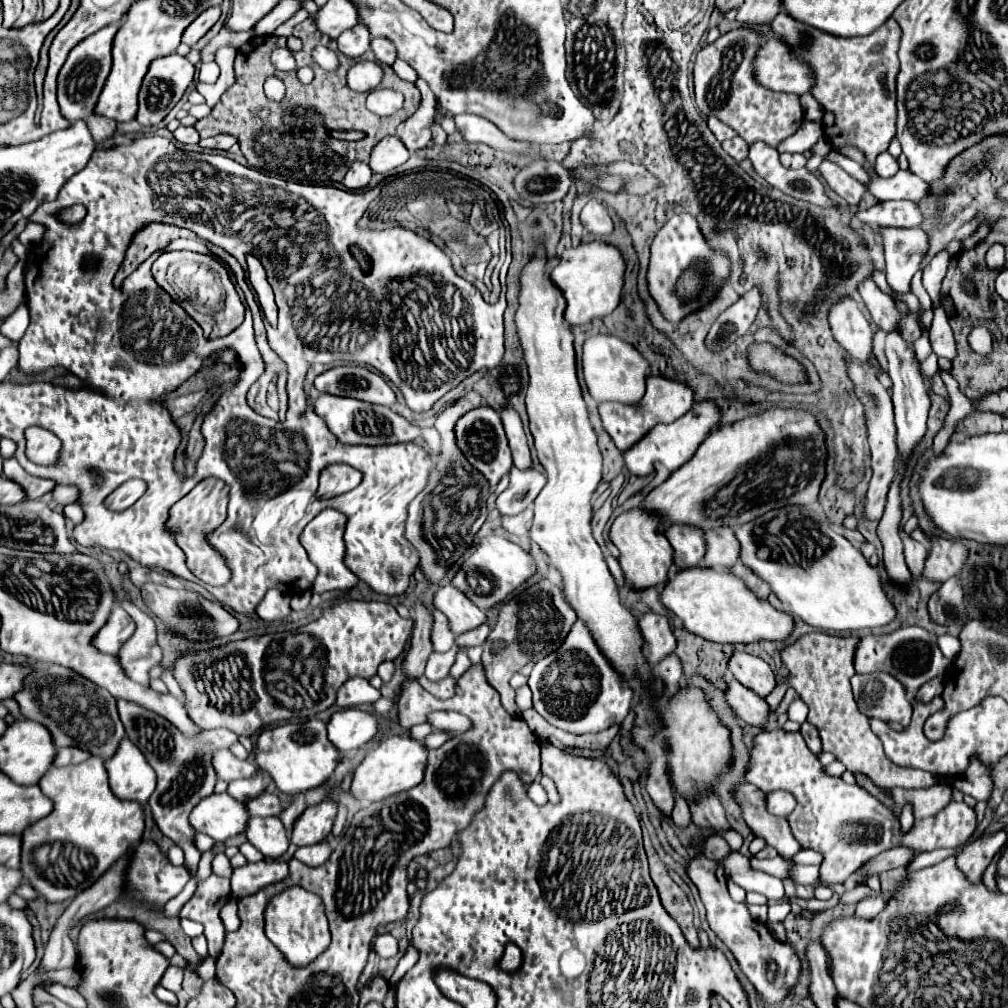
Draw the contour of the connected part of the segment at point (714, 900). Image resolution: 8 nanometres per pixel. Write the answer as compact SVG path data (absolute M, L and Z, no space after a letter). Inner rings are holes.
M698 854L692 860L688 860L686 874L690 876L690 880L696 884L698 892L700 892L702 904L706 908L706 918L708 918L712 932L734 954L742 974L752 982L756 992L760 992L766 998L768 1004L782 1002L788 996L788 990L798 982L798 976L800 976L800 960L794 954L792 946L778 942L770 934L766 924L752 920L746 904L738 904L730 898L728 888L726 888L728 878L726 878L726 872L724 872L720 862L710 860L704 854Z

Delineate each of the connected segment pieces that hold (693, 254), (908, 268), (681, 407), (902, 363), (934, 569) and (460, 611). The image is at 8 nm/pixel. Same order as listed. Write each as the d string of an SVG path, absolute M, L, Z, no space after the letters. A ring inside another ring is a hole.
M676 214L656 234L652 242L652 258L650 258L650 268L648 268L648 288L652 292L652 298L660 304L660 312L664 312L668 320L676 322L688 314L688 310L682 310L682 300L676 294L676 282L680 274L692 264L698 264L698 262L706 264L708 258L710 258L710 248L704 236L700 236L700 228L696 220L688 214Z
M876 228L876 232L884 244L888 284L896 292L910 292L910 280L928 250L926 234L920 228Z
M650 376L646 380L646 394L636 404L620 404L620 402L604 402L600 404L600 418L604 424L604 430L614 440L616 448L620 452L626 452L632 448L638 440L642 440L648 430L652 430L656 424L668 424L684 416L694 404L694 390L688 388L688 384L680 380L670 380L664 376Z
M898 332L886 334L886 360L888 360L888 376L892 380L892 402L896 414L896 428L898 428L898 448L900 448L900 470L904 460L910 456L912 448L922 440L926 432L926 418L930 410L930 400L926 392L926 384L920 376L920 364L916 362L912 346L900 338Z
M932 538L932 548L926 560L924 578L932 580L948 580L960 572L960 564L968 550L964 548L962 540L946 540L946 538Z
M452 584L442 586L436 592L434 606L446 614L446 618L450 620L450 628L456 636L468 630L474 630L486 622L484 610L480 610L466 594L462 594Z

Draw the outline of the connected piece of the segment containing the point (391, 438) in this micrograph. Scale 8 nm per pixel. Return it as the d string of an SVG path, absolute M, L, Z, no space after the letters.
M322 394L316 400L314 410L316 410L318 416L322 416L326 420L328 428L344 444L368 444L368 446L378 446L378 444L406 444L406 442L414 442L416 438L420 438L420 428L412 426L400 414L392 412L390 408L368 404L368 402L362 402L362 400L342 398L342 396L332 396L332 394Z

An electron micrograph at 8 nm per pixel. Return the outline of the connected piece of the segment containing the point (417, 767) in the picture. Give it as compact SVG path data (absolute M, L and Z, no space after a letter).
M390 736L382 740L378 748L370 750L356 768L352 780L352 794L358 800L366 798L370 802L380 802L392 794L410 790L422 782L428 764L426 760L428 760L428 748L420 740L414 740L410 736Z

